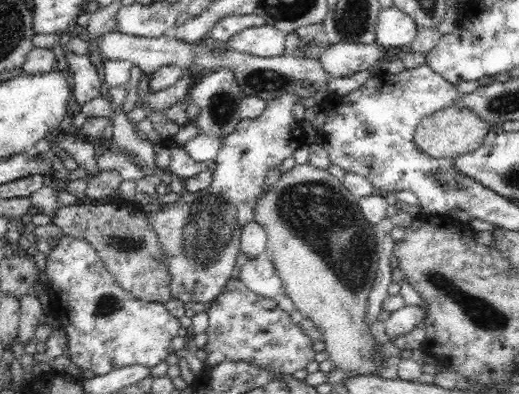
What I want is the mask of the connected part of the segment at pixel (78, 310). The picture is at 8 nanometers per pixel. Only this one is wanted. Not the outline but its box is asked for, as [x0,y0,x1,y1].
[46,234,180,376]

